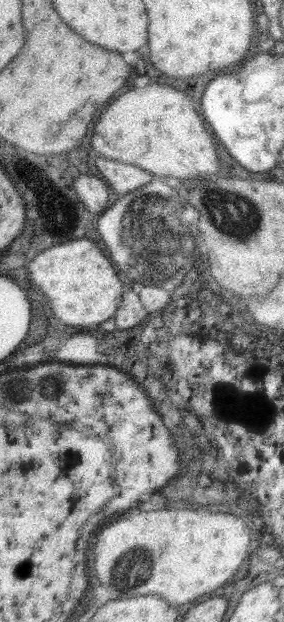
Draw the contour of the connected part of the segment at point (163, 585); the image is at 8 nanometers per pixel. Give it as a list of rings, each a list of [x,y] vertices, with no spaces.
[[[137,508],[127,510],[113,524],[103,528],[93,546],[95,554],[95,576],[101,586],[109,590],[109,596],[131,598],[143,594],[155,594],[167,600],[171,606],[183,606],[197,600],[217,588],[221,588],[239,570],[243,560],[249,556],[251,534],[247,524],[233,514],[217,514],[203,510],[151,510],[141,512]]]

